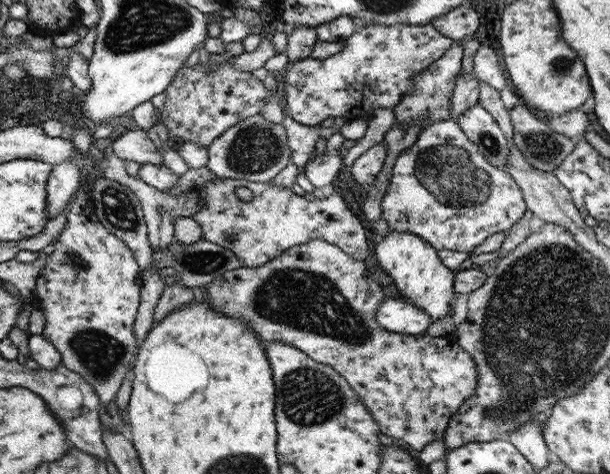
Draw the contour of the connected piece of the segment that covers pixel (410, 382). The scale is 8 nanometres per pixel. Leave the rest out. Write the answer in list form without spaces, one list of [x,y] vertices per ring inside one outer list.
[[[315,239],[307,241],[302,245],[297,245],[295,248],[287,249],[282,252],[274,260],[269,261],[268,264],[261,267],[243,267],[228,271],[217,277],[213,282],[204,286],[204,294],[202,295],[203,301],[210,301],[219,313],[226,313],[228,317],[238,317],[247,321],[247,325],[251,326],[256,334],[264,342],[282,342],[288,345],[296,346],[298,349],[303,350],[311,358],[315,359],[324,365],[332,366],[340,374],[346,378],[350,383],[352,389],[358,394],[370,412],[374,414],[374,418],[379,422],[384,435],[392,437],[393,439],[402,439],[410,445],[411,448],[420,452],[428,443],[432,441],[442,440],[447,431],[447,425],[450,423],[452,416],[459,411],[463,403],[473,397],[478,385],[478,368],[471,353],[468,353],[457,341],[446,339],[443,336],[432,337],[429,335],[408,335],[404,333],[392,333],[391,330],[386,330],[379,324],[376,313],[378,307],[384,299],[384,293],[380,289],[380,285],[368,275],[364,263],[342,250],[337,245],[332,245],[331,242],[324,241],[323,239]]]

